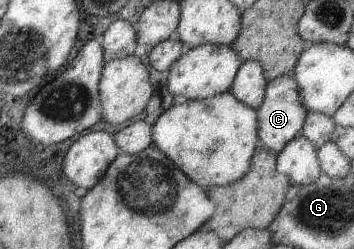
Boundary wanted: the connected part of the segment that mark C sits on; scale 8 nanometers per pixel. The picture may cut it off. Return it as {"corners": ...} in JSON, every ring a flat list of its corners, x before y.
{"corners":[[282,75,267,81,262,104,257,108,259,145,278,154,286,142,300,134,306,113,292,75]]}

